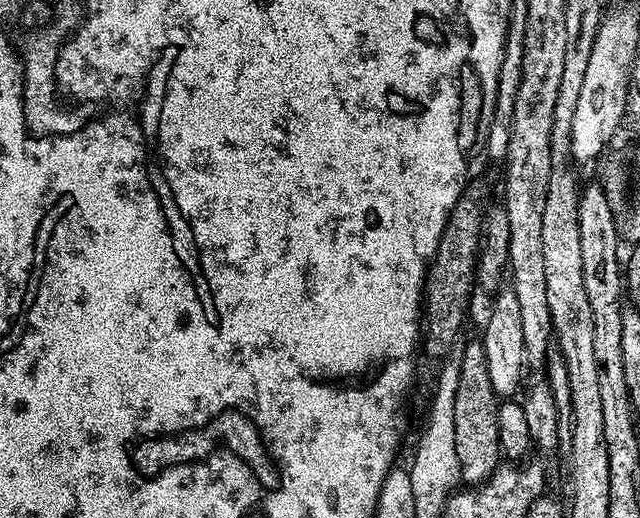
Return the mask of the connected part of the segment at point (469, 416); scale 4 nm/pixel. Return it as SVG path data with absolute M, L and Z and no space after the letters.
M468 341L459 374L459 386L455 394L455 444L460 464L462 481L470 487L486 482L497 467L503 455L498 437L499 397L491 386L487 354L482 341Z

